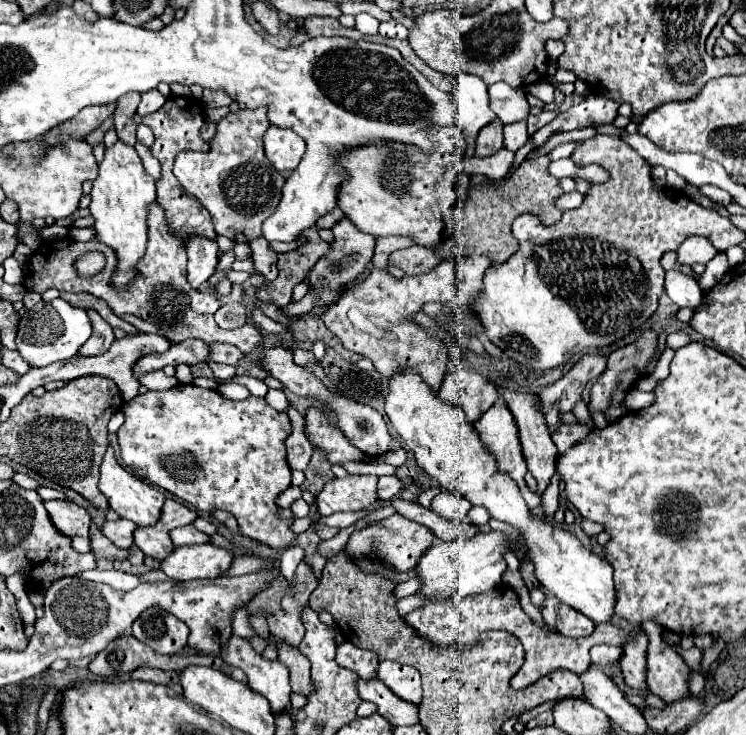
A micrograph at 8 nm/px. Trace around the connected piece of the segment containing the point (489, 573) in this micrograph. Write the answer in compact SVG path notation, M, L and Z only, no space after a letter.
M494 530L488 534L476 534L472 540L434 544L416 566L416 576L420 578L418 594L430 598L432 602L446 602L456 596L468 598L472 594L494 590L494 586L500 586L502 572L506 570L506 562L502 558L504 548L510 548L506 536Z

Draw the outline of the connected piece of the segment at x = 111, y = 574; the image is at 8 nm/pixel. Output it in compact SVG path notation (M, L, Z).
M86 570L82 574L74 574L76 578L82 578L82 580L92 580L92 582L102 582L102 584L108 584L112 588L118 588L118 590L132 590L134 586L142 584L142 578L140 576L134 576L134 574L128 574L124 570Z

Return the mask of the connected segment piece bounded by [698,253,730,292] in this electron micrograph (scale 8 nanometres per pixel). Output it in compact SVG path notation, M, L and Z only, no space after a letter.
M718 253L706 266L703 274L698 276L698 284L704 292L708 292L714 284L718 284L728 272L730 266L725 253Z

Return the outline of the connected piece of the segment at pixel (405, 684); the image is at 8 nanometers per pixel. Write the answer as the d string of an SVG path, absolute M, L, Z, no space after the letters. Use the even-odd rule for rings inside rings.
M380 662L376 676L404 702L420 704L420 674L412 666L402 666L398 662Z

